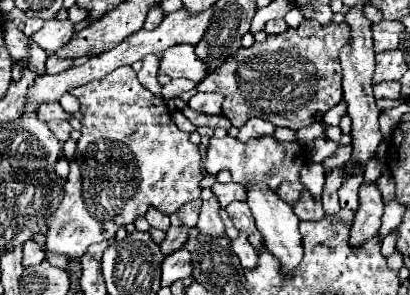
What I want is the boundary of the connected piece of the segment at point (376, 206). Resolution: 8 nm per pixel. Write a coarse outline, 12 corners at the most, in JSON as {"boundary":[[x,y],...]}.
{"boundary":[[375,183],[359,189],[349,245],[359,249],[381,227],[383,199]]}

